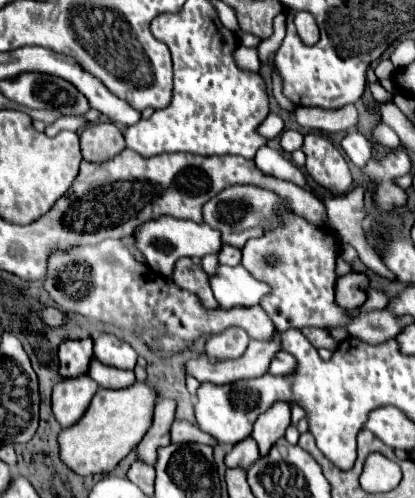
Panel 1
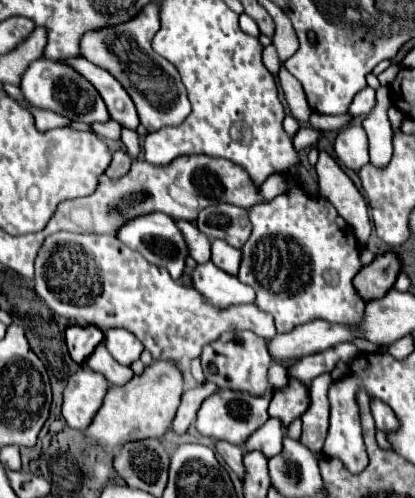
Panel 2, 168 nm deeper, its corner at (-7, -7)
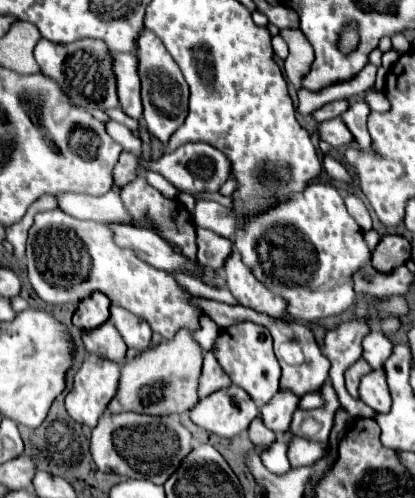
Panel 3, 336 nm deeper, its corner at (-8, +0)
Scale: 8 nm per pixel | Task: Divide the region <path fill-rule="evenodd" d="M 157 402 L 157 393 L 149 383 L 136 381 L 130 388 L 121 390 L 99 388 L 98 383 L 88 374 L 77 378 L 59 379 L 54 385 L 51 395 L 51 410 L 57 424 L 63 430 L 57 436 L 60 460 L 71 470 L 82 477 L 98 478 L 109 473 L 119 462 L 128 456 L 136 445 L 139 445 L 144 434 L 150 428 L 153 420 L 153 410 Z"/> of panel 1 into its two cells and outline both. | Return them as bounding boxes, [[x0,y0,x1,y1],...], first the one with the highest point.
[[51,374,99,428],[57,381,157,477]]

